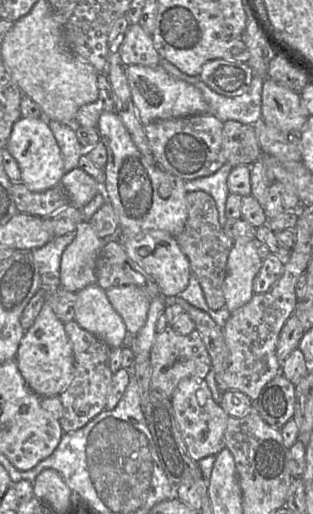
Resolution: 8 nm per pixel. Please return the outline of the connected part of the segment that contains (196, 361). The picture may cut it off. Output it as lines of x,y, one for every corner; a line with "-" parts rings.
170,326
158,333
150,351
151,389
155,389
171,402
179,382
186,378
204,380
212,369
212,362
198,331
188,335
176,333

